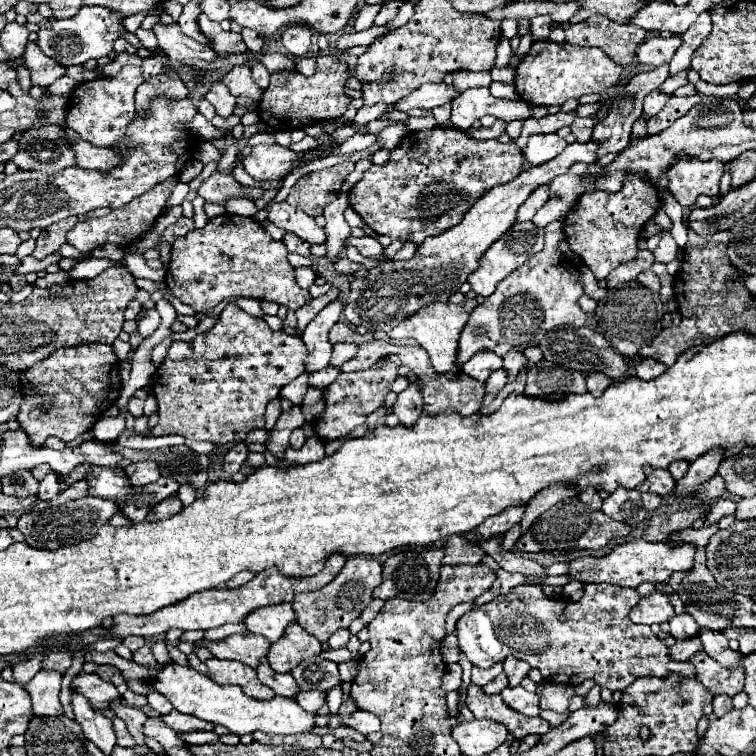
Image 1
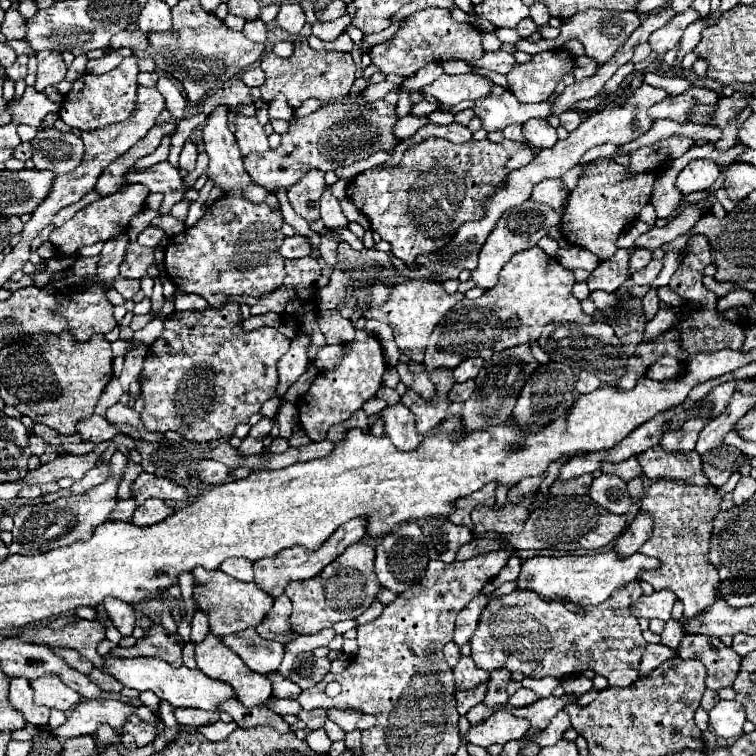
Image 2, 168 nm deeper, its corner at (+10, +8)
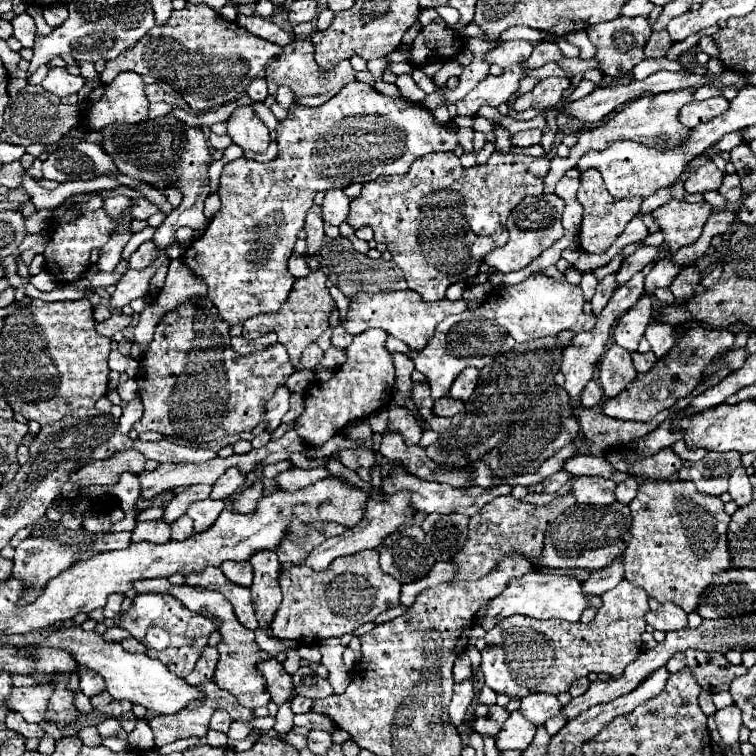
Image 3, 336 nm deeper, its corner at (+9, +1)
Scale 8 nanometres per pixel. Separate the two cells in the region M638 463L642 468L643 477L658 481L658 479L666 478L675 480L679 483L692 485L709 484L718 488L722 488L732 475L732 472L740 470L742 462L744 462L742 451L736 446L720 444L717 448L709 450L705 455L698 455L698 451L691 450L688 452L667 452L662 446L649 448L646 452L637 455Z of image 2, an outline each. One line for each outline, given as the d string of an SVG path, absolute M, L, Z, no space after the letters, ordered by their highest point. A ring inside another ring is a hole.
M720 444L717 448L709 450L701 455L704 475L710 485L722 488L732 475L732 472L740 470L744 462L742 451L736 446Z
M662 446L649 448L637 455L642 468L643 477L658 481L666 478L679 483L692 485L709 484L704 475L701 455L698 451L667 452Z

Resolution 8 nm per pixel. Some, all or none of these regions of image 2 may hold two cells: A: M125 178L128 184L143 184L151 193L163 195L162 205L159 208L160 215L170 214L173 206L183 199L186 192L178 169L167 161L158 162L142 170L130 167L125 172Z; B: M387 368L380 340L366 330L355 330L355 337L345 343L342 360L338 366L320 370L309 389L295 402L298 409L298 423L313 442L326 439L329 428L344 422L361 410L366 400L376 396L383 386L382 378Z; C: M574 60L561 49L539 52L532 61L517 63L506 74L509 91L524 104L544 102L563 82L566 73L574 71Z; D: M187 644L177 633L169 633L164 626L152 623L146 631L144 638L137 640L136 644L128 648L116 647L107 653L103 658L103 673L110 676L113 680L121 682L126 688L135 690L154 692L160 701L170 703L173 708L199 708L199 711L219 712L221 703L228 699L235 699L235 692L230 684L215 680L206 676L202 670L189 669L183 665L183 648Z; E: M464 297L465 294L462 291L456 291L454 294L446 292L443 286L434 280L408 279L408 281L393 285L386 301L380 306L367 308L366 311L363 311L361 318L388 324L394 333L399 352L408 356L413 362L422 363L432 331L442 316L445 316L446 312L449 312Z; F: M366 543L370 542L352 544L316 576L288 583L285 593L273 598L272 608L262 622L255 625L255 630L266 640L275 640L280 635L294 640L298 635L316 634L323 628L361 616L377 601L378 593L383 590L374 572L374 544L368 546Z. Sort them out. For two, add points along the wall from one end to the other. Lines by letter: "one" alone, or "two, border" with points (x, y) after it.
A: one
B: one
C: one
D: two, border (111, 653), (119, 657), (155, 656), (172, 665), (178, 667), (182, 665)
E: one
F: two, border (285, 593), (292, 606), (288, 620), (290, 627), (299, 634)

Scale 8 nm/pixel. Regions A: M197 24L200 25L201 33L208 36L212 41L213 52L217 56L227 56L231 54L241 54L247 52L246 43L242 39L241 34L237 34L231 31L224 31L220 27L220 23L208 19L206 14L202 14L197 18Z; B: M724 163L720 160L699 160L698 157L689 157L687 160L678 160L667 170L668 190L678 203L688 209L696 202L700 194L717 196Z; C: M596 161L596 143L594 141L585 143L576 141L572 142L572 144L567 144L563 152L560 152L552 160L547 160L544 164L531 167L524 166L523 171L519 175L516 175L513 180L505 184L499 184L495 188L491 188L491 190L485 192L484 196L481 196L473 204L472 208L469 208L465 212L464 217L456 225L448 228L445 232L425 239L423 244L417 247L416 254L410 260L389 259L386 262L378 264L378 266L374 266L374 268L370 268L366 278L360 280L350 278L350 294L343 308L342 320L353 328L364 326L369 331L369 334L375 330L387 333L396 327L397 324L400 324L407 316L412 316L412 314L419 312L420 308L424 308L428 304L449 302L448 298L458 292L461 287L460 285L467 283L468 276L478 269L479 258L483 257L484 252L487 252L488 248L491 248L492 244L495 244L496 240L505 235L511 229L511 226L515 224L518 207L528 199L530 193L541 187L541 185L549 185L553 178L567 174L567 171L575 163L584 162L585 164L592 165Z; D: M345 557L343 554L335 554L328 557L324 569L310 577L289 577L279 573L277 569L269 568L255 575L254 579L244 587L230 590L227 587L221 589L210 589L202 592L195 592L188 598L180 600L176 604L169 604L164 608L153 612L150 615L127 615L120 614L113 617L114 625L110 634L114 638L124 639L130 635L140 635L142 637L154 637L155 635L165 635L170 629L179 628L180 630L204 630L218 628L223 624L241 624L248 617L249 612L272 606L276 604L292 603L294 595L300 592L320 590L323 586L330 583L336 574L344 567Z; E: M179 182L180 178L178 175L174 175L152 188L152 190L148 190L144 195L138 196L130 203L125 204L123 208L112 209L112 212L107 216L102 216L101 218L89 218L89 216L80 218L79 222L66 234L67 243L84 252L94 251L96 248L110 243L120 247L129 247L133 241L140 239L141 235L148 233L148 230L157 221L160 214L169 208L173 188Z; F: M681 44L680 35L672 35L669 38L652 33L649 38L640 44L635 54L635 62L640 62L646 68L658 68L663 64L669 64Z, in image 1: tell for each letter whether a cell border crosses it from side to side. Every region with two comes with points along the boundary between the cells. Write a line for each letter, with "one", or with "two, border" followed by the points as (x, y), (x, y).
A: one
B: one
C: one
D: one
E: one
F: one

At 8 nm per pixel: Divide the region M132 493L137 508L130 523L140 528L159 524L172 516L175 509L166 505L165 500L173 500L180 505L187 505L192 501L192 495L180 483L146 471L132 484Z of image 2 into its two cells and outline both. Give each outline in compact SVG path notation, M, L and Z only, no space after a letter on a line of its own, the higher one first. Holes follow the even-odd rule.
M146 471L140 474L132 484L132 493L136 505L143 504L150 498L159 498L163 501L169 499L180 505L187 505L192 501L192 495L180 483L163 475L157 476Z
M150 498L143 504L137 505L130 523L140 528L146 528L163 522L166 518L172 516L173 512L175 512L175 509L166 505L163 500Z

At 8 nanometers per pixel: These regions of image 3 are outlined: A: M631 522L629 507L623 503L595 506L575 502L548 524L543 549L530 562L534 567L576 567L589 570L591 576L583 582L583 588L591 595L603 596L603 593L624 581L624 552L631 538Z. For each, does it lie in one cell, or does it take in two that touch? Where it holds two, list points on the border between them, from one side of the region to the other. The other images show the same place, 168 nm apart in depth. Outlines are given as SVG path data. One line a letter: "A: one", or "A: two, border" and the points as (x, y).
A: two, border (623, 554), (617, 555), (604, 566), (600, 566), (591, 572)

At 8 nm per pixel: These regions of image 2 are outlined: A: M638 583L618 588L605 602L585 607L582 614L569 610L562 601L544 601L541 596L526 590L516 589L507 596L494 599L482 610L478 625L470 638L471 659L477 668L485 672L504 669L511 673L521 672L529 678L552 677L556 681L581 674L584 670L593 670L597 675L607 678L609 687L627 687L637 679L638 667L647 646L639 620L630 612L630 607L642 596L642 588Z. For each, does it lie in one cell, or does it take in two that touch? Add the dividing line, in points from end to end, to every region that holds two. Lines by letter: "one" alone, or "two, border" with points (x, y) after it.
A: one

